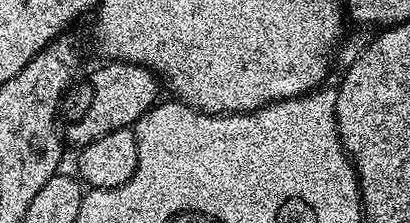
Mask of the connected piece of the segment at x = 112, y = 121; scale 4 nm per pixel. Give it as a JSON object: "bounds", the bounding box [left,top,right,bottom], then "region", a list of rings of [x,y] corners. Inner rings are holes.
{"bounds":[63,61,159,148],"region":[[[106,61],[93,74],[93,103],[89,111],[78,122],[64,127],[63,138],[66,143],[74,142],[77,148],[82,148],[107,136],[117,129],[132,128],[140,118],[145,117],[151,107],[159,101],[159,79],[146,66],[131,64],[130,62]]]}

